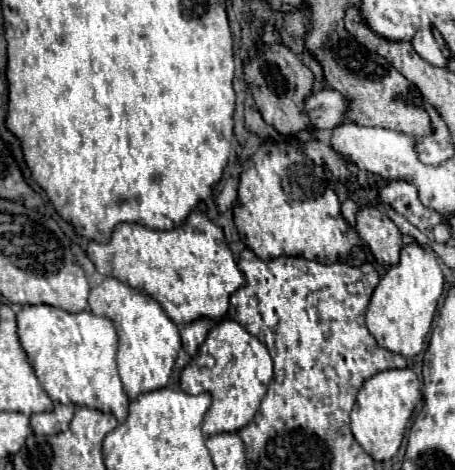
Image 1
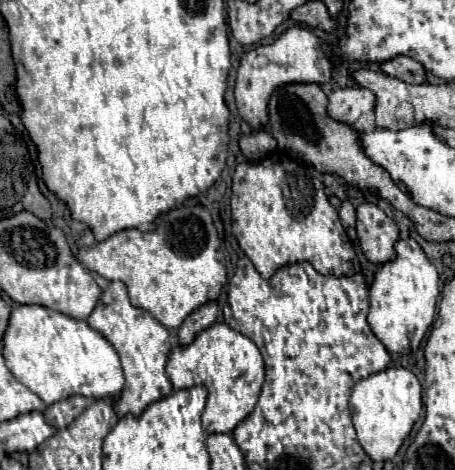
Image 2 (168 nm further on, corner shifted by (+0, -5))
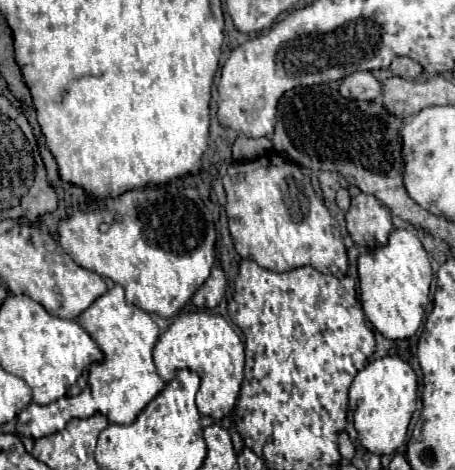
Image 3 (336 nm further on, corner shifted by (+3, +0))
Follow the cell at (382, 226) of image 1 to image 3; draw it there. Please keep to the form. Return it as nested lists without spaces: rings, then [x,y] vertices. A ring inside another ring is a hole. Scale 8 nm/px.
[[[358,193],[352,197],[346,213],[346,229],[358,245],[368,249],[382,247],[388,243],[392,231],[390,211],[374,195]]]

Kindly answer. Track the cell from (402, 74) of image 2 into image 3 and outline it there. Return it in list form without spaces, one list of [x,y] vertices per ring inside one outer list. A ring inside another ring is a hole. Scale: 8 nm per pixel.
[[[398,57],[390,65],[390,71],[392,71],[392,75],[398,75],[402,79],[416,79],[422,75],[422,65],[410,57]]]

